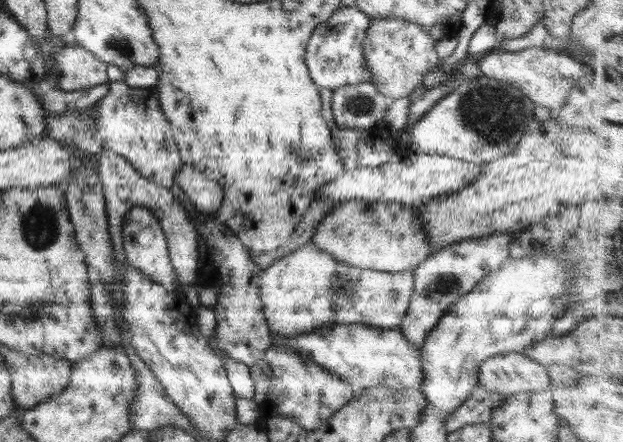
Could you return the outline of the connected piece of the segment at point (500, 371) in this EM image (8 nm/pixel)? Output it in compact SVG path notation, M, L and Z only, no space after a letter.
M520 352L496 354L476 365L478 385L492 393L511 393L548 389L546 367Z

